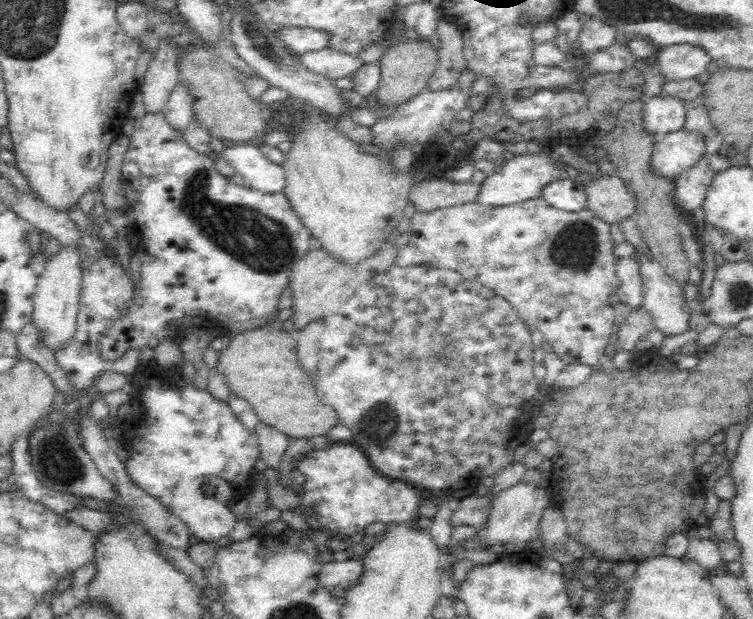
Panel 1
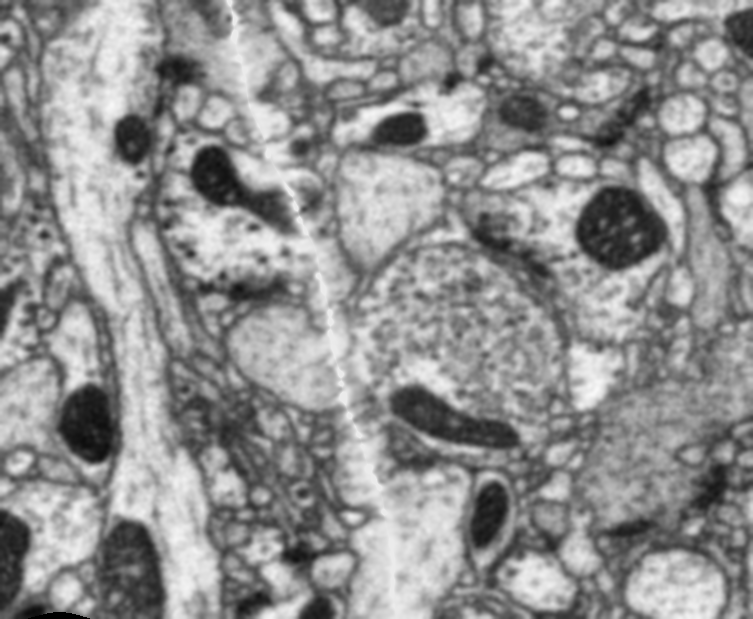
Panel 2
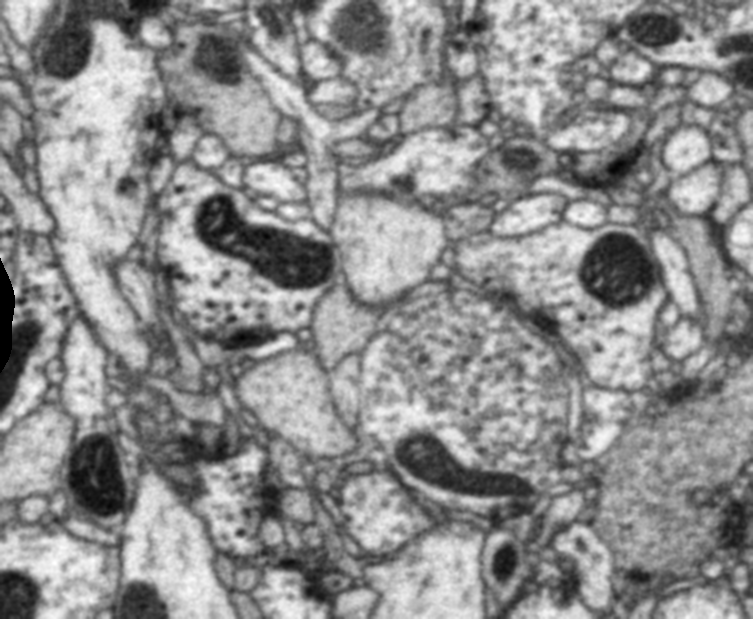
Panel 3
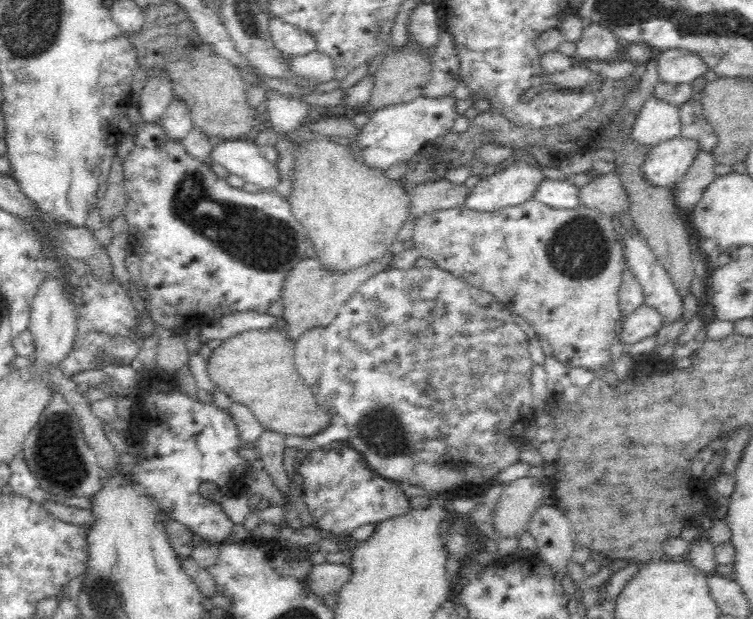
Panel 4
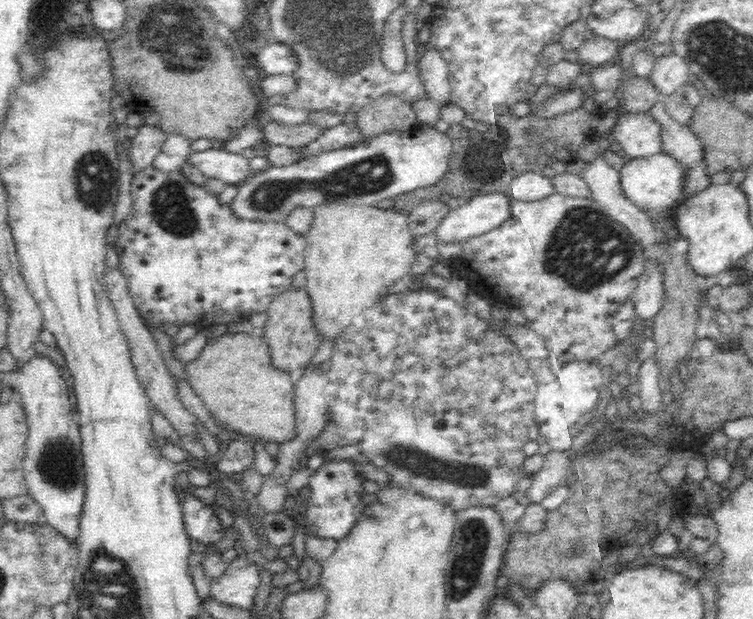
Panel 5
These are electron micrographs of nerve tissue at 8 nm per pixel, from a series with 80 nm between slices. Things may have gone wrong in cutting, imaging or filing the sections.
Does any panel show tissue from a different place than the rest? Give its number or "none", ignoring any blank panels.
none

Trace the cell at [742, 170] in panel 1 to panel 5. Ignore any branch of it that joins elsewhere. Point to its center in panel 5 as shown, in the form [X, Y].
[717, 221]

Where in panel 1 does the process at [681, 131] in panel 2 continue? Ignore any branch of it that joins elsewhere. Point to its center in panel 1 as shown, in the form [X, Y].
[663, 113]

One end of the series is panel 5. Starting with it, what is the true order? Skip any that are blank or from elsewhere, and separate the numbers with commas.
5, 2, 3, 4, 1

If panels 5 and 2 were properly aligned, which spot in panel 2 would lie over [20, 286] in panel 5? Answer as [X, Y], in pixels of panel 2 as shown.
[54, 245]

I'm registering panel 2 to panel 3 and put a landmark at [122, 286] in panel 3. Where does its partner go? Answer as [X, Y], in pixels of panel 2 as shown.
[122, 235]

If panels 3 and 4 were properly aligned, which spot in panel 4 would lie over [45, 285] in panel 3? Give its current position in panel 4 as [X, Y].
[9, 261]

